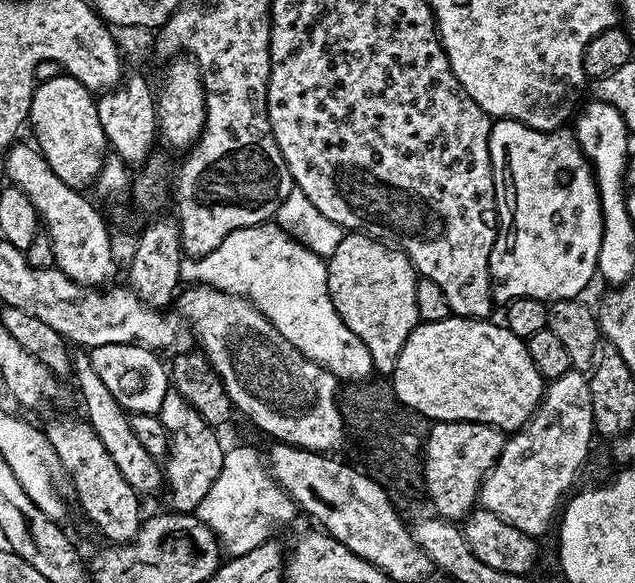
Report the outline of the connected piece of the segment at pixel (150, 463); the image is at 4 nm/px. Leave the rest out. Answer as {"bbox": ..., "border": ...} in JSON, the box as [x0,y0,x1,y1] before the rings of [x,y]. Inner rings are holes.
{"bbox":[72,350,165,494],"border":[[[84,350],[77,351],[77,353],[72,356],[72,371],[74,381],[76,380],[77,386],[80,387],[80,396],[84,399],[85,413],[83,412],[83,415],[89,426],[98,434],[102,446],[106,446],[106,454],[110,454],[110,458],[114,458],[114,466],[118,466],[118,470],[122,470],[122,478],[126,478],[126,482],[130,482],[134,491],[141,494],[158,491],[165,483],[161,461],[155,456],[146,454],[142,442],[138,442],[138,438],[134,438],[131,419],[126,415],[124,407],[114,398],[114,394],[110,394],[110,390],[106,390],[102,378],[98,378],[98,373],[92,365],[91,355]]]}

